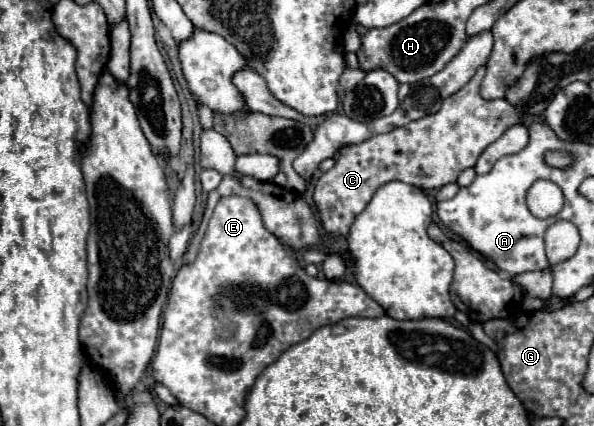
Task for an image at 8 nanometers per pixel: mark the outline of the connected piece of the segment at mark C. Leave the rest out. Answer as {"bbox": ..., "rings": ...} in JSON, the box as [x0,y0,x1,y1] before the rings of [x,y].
{"bbox":[313,65,521,235],"rings":[[[485,65],[477,69],[463,89],[447,97],[435,115],[411,121],[391,133],[375,135],[359,145],[343,147],[333,169],[323,173],[315,183],[313,199],[325,231],[331,235],[347,235],[353,219],[367,207],[373,193],[389,181],[403,181],[419,189],[439,189],[447,183],[455,183],[457,175],[473,167],[491,141],[499,139],[507,127],[517,125],[521,119],[519,109],[505,99],[481,99],[479,83],[483,75]]]}

